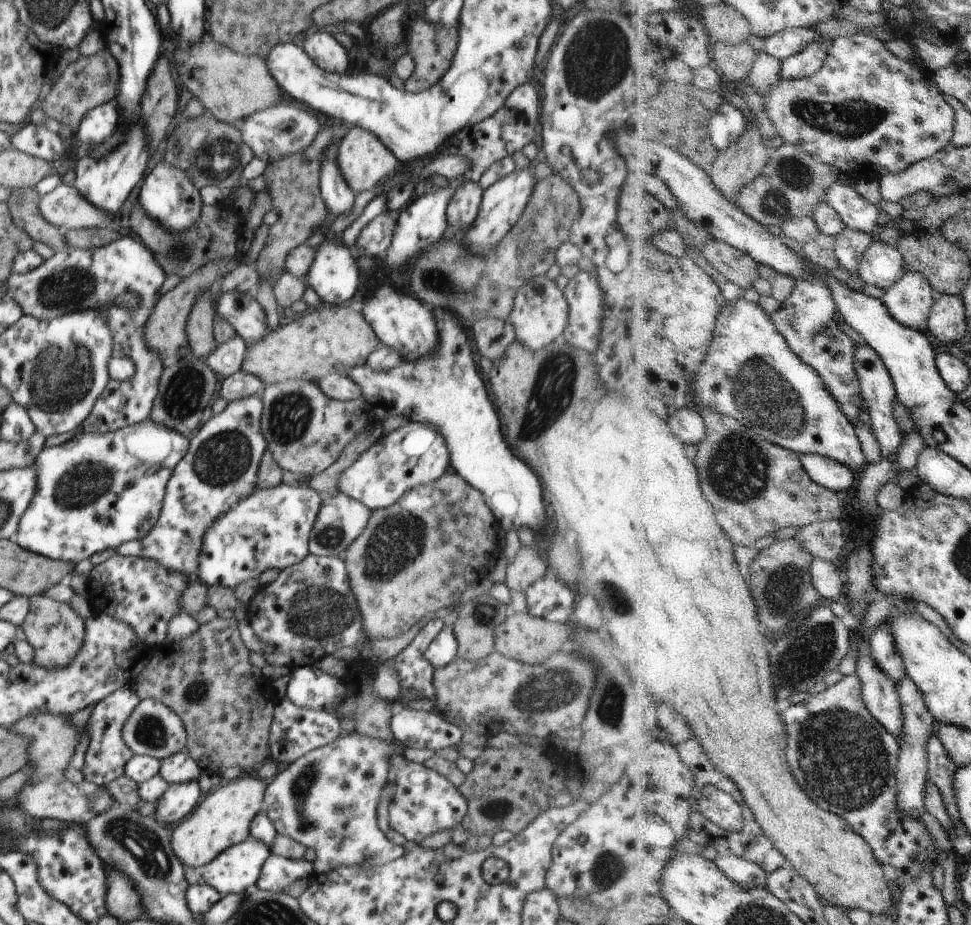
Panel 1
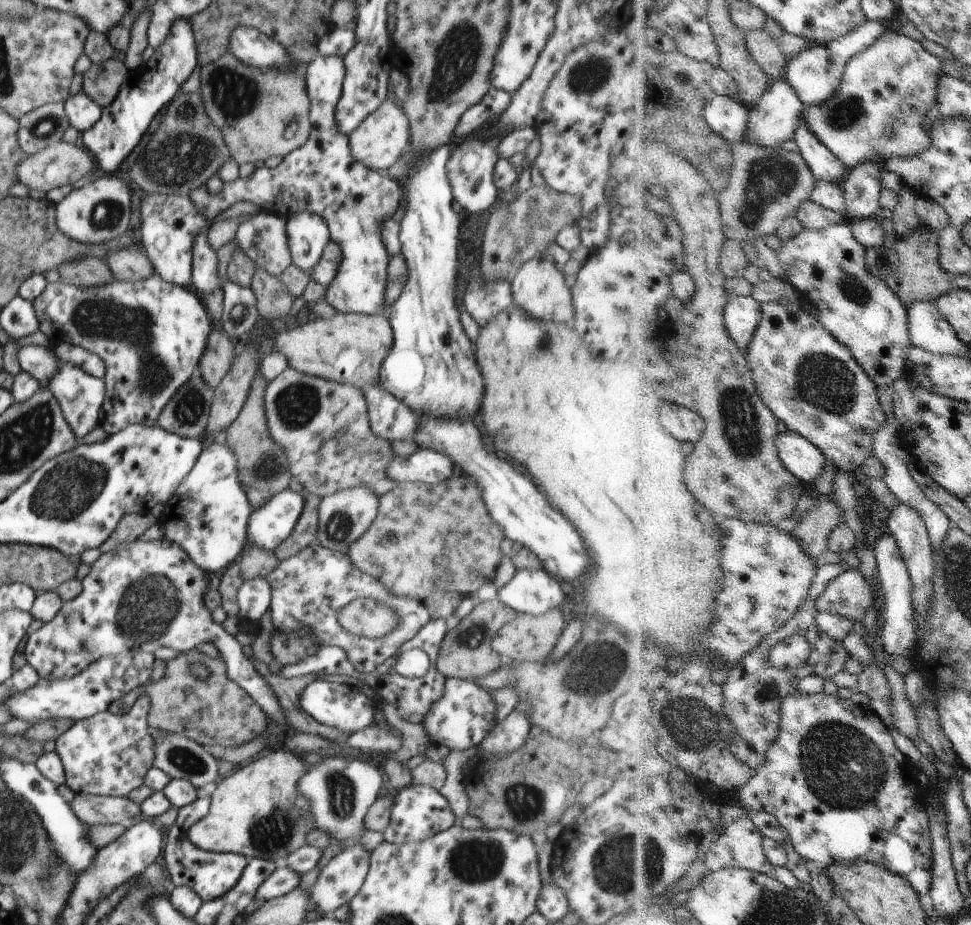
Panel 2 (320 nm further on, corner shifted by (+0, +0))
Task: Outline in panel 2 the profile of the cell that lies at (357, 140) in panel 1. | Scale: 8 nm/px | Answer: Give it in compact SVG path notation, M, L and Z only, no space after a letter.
M386 100L378 110L364 118L362 124L349 136L350 152L354 162L360 162L368 170L386 172L410 146L410 124L403 108L396 106L392 100Z

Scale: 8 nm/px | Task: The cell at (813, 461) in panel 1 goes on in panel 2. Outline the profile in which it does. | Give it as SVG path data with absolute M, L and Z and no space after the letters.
M791 430L782 433L777 444L781 448L786 467L798 478L812 484L826 474L829 465L826 452L802 434Z

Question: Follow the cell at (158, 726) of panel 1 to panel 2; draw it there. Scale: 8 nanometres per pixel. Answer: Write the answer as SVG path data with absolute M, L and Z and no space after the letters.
M165 733L153 739L153 767L167 773L170 779L192 782L196 789L218 783L218 760L208 752L208 748L181 733Z

